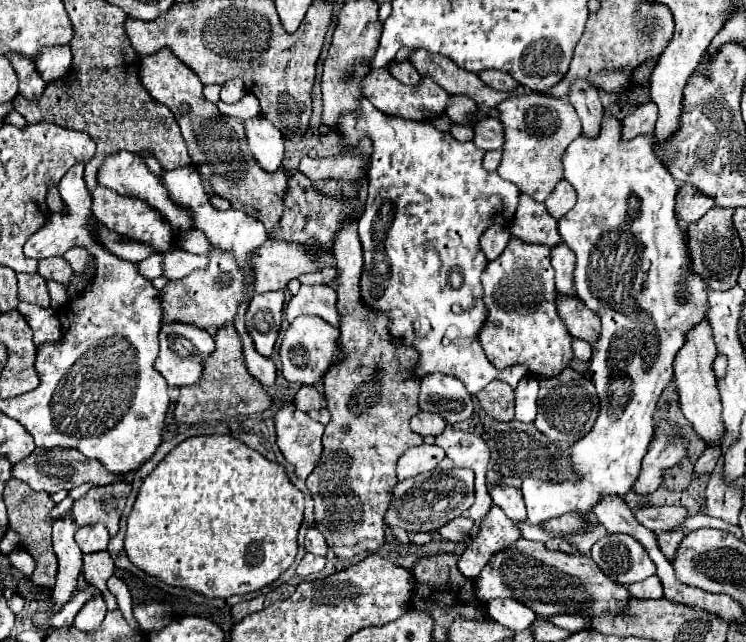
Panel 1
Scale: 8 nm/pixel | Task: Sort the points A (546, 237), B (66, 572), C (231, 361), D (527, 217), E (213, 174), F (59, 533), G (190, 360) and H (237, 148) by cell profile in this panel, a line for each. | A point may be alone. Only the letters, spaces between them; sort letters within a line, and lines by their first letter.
A D
B F
C
E H
G

